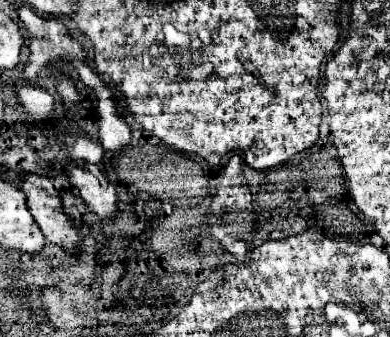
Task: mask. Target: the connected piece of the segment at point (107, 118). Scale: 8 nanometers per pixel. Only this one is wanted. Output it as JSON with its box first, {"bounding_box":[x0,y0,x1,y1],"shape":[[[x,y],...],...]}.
{"bounding_box":[99,100,131,154],"shape":[[[99,100],[99,142],[109,154],[119,154],[131,142],[131,128],[119,118],[115,102]]]}

